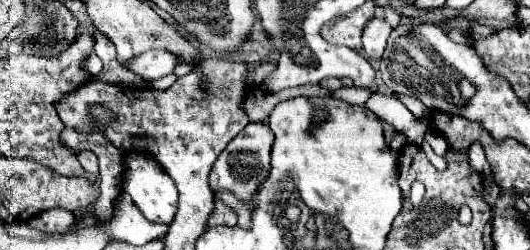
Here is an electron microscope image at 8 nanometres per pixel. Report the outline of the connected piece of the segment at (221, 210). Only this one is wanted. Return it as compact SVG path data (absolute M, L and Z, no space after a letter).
M215 200L215 208L209 216L209 226L219 226L219 224L225 224L225 226L235 226L237 224L237 214L227 208L221 200Z

